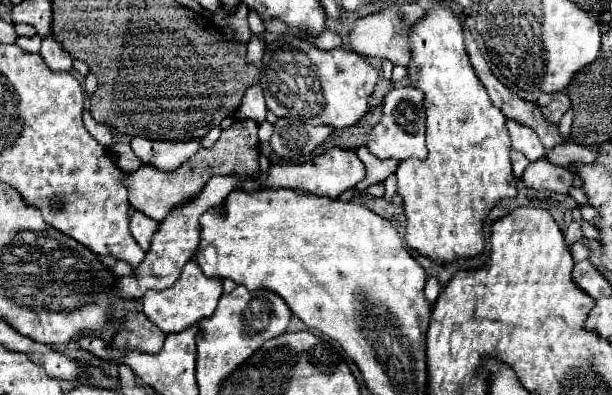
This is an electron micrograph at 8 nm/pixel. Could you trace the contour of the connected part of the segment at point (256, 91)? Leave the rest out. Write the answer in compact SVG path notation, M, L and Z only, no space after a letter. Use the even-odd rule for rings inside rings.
M254 84L252 88L246 90L244 94L244 100L238 108L238 112L234 114L235 120L252 119L258 124L266 120L266 114L268 112L266 104L264 104L264 94L262 94L262 88L258 84Z

